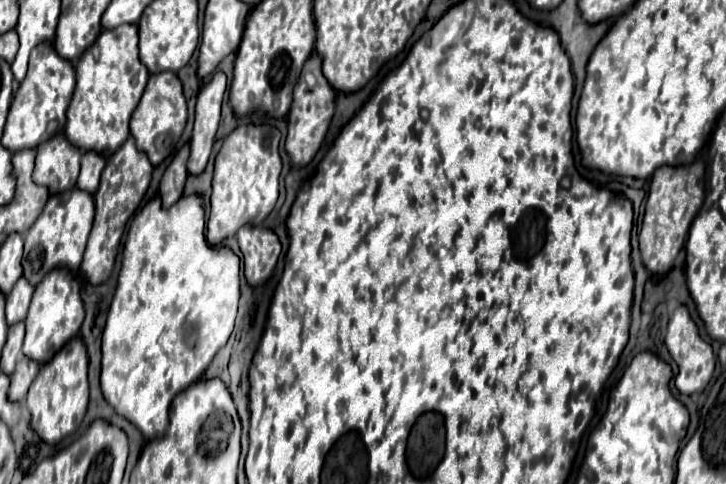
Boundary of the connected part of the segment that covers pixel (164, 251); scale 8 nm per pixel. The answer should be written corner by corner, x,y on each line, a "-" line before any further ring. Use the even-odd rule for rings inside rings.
191,195
181,197
167,211
155,197
129,221
119,283
103,331
101,389
107,403
131,421
145,439
165,433
173,397
203,377
211,359
233,331
240,298
240,259
227,247
207,245
203,217
201,197

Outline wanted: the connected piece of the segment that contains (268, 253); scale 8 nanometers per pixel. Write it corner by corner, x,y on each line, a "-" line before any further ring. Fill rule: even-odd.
245,225
237,233
237,241
245,259
245,279
251,287
263,285
281,255
281,243
277,235
263,227

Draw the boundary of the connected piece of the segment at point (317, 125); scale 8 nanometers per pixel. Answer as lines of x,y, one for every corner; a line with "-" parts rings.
315,53
315,55
311,55
311,59
303,67
303,73
295,85
295,91
293,91
293,105
291,105
291,111
287,115
289,133
287,133
285,149
287,149
293,165
305,167
313,161
315,153
323,145
323,139
325,139
325,133
329,129
333,111
335,111
335,91
331,89
329,81
323,77
321,57

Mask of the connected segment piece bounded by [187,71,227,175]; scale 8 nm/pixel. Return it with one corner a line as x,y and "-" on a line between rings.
217,71
197,95
195,125
191,137
191,157
187,163
191,175
201,175
207,167
215,143
219,119
221,119
221,101
223,101
225,87
227,87
227,79
221,71

